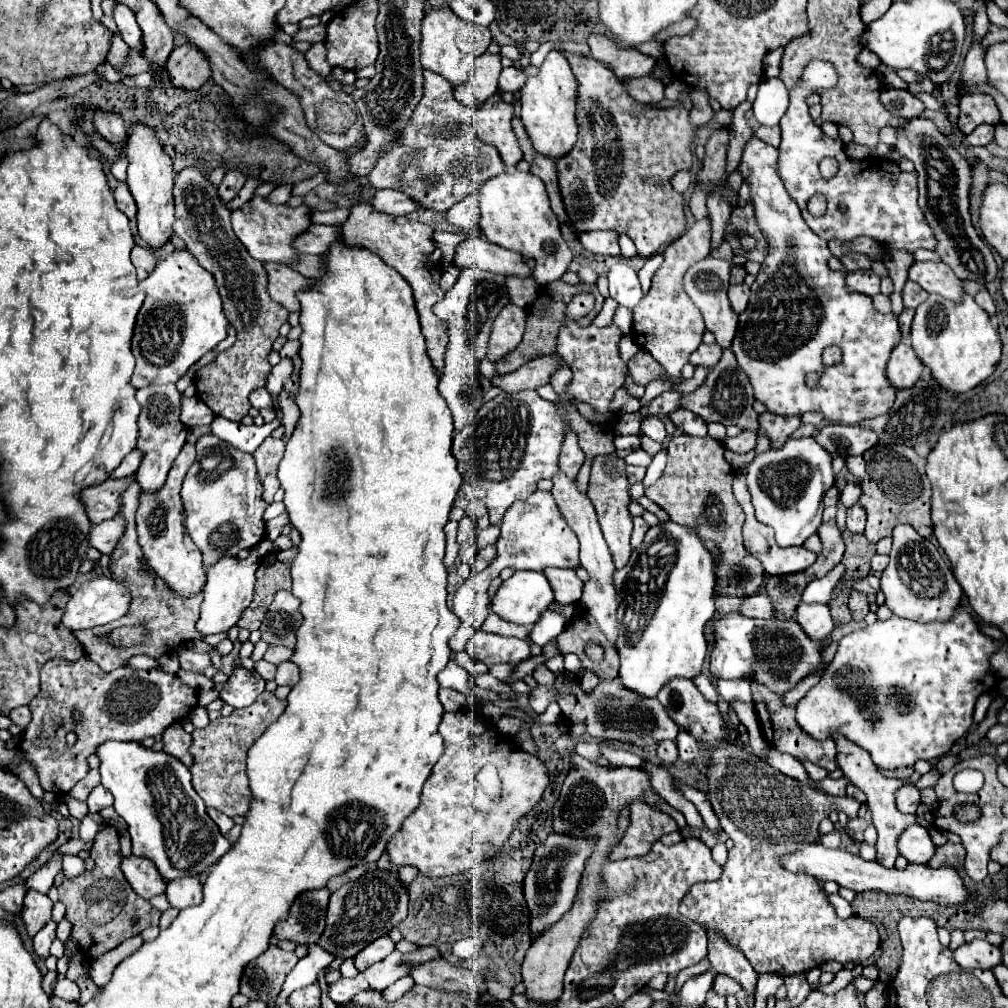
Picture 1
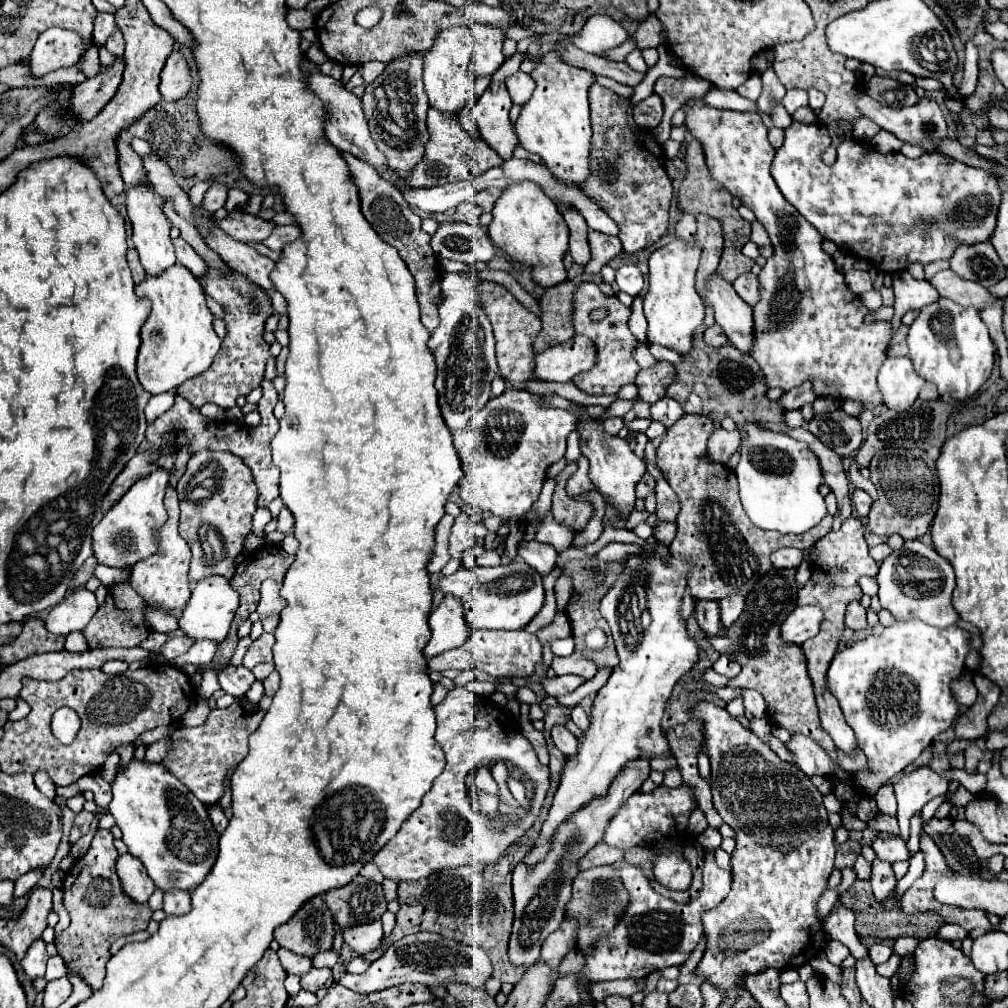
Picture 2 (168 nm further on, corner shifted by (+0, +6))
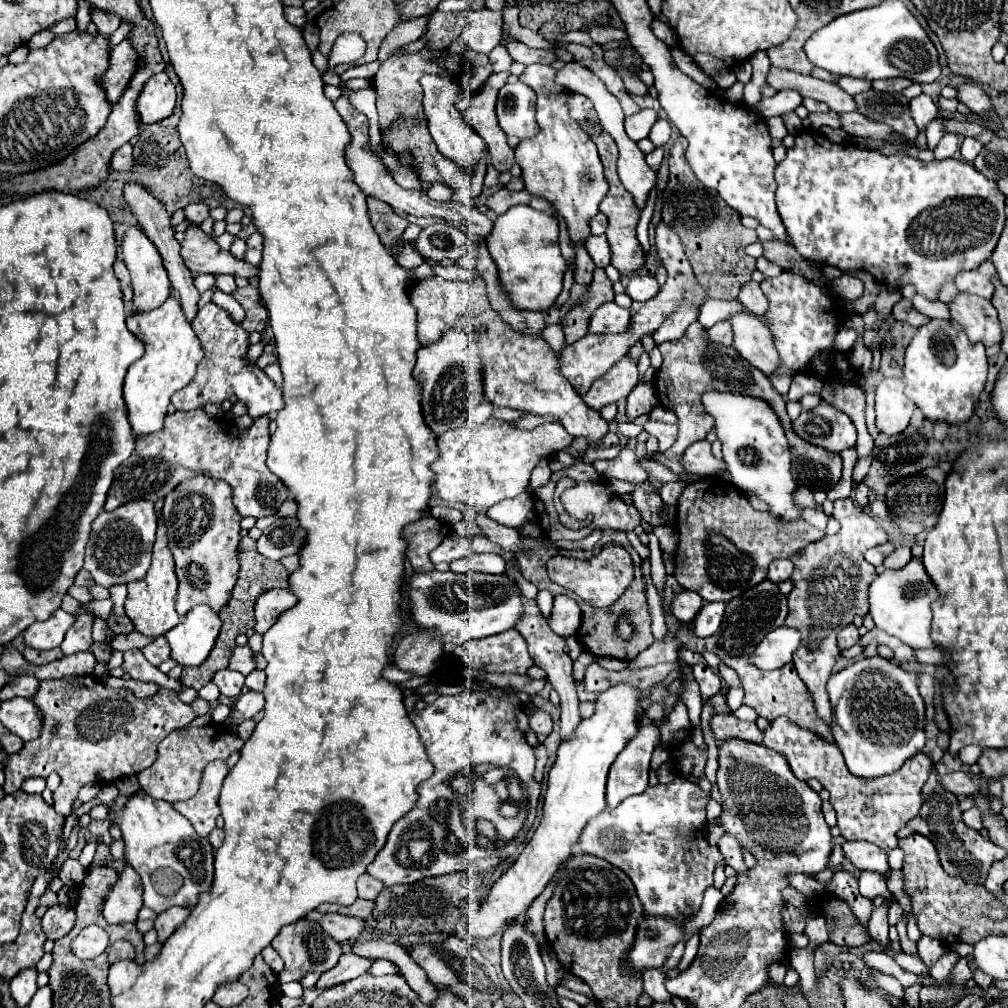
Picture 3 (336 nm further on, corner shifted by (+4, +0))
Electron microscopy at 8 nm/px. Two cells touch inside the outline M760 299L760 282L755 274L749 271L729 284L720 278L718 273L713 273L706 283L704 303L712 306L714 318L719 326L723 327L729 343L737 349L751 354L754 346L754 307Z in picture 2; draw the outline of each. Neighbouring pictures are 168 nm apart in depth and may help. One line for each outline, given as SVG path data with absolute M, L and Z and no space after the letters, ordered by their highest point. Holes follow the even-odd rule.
M749 271L742 276L739 276L732 283L733 289L739 294L744 302L749 306L755 307L760 299L760 282L755 274Z
M713 273L706 283L704 303L712 306L714 318L723 327L729 343L751 354L754 346L754 307L740 298L725 279Z

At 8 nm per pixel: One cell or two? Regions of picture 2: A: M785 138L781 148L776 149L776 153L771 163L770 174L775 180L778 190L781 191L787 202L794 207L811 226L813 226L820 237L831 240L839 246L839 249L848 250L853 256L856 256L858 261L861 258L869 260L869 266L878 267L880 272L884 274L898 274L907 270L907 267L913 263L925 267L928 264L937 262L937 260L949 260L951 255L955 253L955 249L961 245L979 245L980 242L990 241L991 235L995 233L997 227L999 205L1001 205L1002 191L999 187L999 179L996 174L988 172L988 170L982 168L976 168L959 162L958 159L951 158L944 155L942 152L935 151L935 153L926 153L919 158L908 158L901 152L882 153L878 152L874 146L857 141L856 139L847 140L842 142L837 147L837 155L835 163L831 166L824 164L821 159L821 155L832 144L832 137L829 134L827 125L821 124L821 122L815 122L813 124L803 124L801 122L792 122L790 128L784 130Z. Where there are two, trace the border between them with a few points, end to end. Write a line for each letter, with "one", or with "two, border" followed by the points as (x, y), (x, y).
A: one

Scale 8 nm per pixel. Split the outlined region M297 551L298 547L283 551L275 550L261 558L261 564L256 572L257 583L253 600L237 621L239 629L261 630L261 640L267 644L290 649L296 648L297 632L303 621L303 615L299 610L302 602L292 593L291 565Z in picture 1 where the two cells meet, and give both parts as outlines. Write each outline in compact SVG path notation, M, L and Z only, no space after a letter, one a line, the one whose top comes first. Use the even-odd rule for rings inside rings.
M298 547L288 550L275 550L261 558L256 572L257 583L251 604L243 611L237 621L239 629L259 630L265 613L277 591L292 591L291 565L297 555Z
M277 591L265 613L261 627L259 627L259 630L261 630L261 640L267 642L269 645L295 649L297 645L297 632L303 621L303 615L299 610L301 604L301 600L296 598L292 591Z

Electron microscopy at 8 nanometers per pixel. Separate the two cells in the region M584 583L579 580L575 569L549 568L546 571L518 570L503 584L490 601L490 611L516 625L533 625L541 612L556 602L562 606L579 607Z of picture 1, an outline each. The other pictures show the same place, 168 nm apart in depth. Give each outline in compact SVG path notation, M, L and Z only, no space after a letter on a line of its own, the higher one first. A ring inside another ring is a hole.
M549 568L543 574L551 583L555 602L567 607L579 607L584 583L579 580L575 569Z
M518 570L490 601L490 611L516 625L533 625L541 612L555 602L551 583L543 571Z

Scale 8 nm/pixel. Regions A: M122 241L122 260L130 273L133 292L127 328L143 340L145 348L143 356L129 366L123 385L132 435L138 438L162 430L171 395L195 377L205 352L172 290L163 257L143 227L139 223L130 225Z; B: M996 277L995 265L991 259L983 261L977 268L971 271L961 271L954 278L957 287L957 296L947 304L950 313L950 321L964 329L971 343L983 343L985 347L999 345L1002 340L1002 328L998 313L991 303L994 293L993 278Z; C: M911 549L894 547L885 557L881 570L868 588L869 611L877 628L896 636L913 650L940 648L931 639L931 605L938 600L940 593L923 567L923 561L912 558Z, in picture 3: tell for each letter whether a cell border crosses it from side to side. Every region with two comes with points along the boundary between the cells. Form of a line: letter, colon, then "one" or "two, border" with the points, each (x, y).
A: two, border (171, 289), (167, 297), (156, 307), (145, 311), (132, 312)
B: two, border (958, 291), (967, 291), (971, 294), (981, 295), (990, 301)
C: two, border (912, 558), (903, 567), (898, 569), (882, 568)

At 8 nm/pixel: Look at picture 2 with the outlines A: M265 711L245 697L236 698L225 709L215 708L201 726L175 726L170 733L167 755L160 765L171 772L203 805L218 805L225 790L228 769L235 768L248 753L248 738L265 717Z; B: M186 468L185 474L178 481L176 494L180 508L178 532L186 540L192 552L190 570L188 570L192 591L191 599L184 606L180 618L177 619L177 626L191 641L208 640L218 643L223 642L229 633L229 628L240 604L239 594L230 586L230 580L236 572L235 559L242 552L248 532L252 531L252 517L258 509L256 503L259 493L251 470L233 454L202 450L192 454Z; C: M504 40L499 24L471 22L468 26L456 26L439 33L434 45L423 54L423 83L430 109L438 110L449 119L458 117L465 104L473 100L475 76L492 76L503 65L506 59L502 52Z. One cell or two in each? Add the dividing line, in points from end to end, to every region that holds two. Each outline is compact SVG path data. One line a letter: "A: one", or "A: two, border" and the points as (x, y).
A: one
B: two, border (229, 581), (222, 576), (215, 575), (204, 577), (192, 583)
C: two, border (468, 26), (473, 41), (470, 65), (475, 75)

